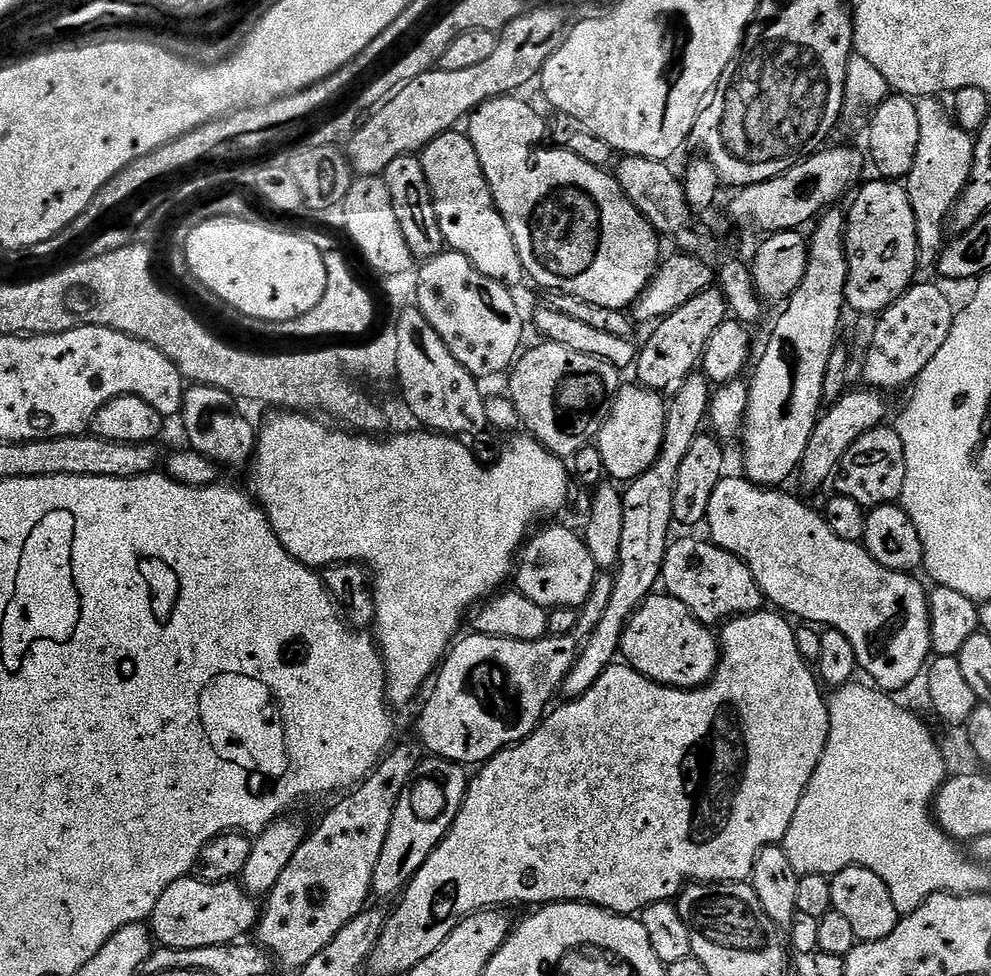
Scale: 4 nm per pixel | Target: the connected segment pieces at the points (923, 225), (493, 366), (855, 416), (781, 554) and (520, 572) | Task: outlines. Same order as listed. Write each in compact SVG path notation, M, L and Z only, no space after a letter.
M921 97L917 101L917 110L918 110L918 124L919 124L919 144L918 144L918 153L915 155L914 166L911 168L910 174L905 179L904 185L907 190L908 197L912 207L914 208L916 229L918 230L919 238L919 252L920 252L920 261L923 265L930 264L932 265L939 259L940 252L943 251L946 239L944 240L944 228L946 232L946 225L948 219L951 217L952 209L955 208L957 201L960 199L961 194L964 192L964 188L968 185L969 178L972 176L973 170L973 150L975 148L975 139L971 133L968 133L963 128L956 123L953 113L948 110L945 104L942 102L943 99L939 97Z
M445 250L436 256L427 257L419 265L418 271L418 294L416 295L415 307L438 330L438 338L446 342L446 350L466 366L471 376L483 378L483 376L496 376L499 372L507 373L521 355L520 343L524 340L524 320L520 317L520 308L512 297L513 289L507 284L501 284L494 278L486 278L462 254Z
M876 390L845 391L844 397L836 404L831 405L816 421L814 434L810 434L810 442L806 446L806 454L802 458L798 469L799 475L804 475L804 480L810 487L816 488L819 484L824 484L833 479L836 474L836 467L840 464L840 459L858 442L858 438L863 432L869 432L881 427L888 416L888 404L883 400L881 393Z
M740 474L725 475L718 486L714 486L714 494L710 494L706 529L711 543L743 560L764 592L765 601L773 609L789 617L797 616L800 622L846 634L846 642L854 646L859 671L865 672L875 687L897 694L919 676L921 679L933 655L926 588L915 580L915 575L882 567L866 551L863 543L855 544L838 538L817 509L815 512L798 497L780 491L784 490L753 484Z
M560 524L553 528L543 528L525 543L519 553L518 567L514 572L515 587L523 596L530 598L530 602L538 602L538 606L543 608L579 609L586 602L586 598L590 598L598 567L577 533L575 536L570 529L563 528Z

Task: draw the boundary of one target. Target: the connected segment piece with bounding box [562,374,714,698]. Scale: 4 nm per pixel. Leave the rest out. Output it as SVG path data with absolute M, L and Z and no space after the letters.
M690 374L684 379L684 384L667 401L664 414L664 437L662 438L662 450L656 461L649 466L645 472L636 480L631 481L623 489L625 518L623 519L622 542L619 563L614 568L614 579L612 581L612 593L610 602L606 606L606 614L602 614L602 622L594 626L592 633L583 641L580 654L577 656L570 674L564 679L563 695L568 698L584 696L594 682L606 669L611 668L620 652L620 643L624 637L624 627L628 625L628 619L640 609L641 604L657 591L664 575L664 559L666 550L670 543L668 531L674 528L672 511L674 510L674 482L678 482L678 469L682 467L682 458L690 451L690 445L694 438L702 434L703 426L710 416L710 405L714 392L710 387L710 381L703 374Z

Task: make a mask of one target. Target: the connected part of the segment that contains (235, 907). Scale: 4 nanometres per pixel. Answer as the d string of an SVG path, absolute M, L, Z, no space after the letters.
M185 878L166 886L162 898L158 898L150 917L150 931L163 947L194 950L239 941L257 923L257 901L239 883L210 884L199 878Z

